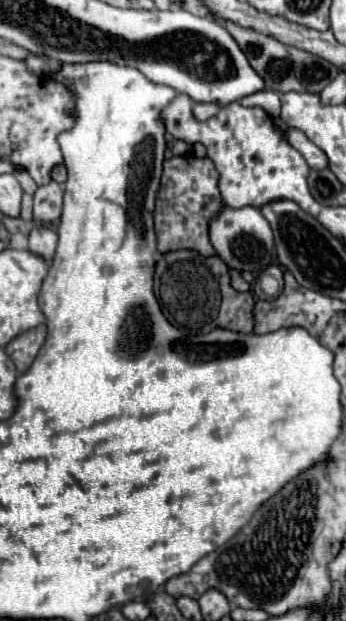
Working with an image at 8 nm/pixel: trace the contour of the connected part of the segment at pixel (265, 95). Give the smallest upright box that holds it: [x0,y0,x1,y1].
[239,90,281,118]

